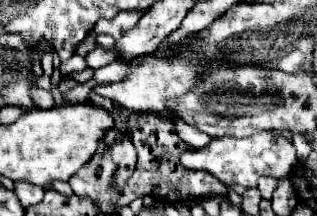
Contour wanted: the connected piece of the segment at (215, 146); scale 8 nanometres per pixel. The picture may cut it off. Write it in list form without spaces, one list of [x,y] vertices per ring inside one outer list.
[[[261,131],[261,133],[245,137],[245,139],[233,139],[233,137],[211,139],[209,147],[205,147],[205,149],[183,153],[181,163],[187,169],[205,169],[205,171],[213,173],[219,181],[225,181],[227,187],[231,187],[231,185],[257,187],[257,179],[261,175],[275,177],[275,179],[287,177],[293,171],[293,167],[297,165],[297,157],[295,157],[293,143],[285,135],[275,133],[275,131]]]

